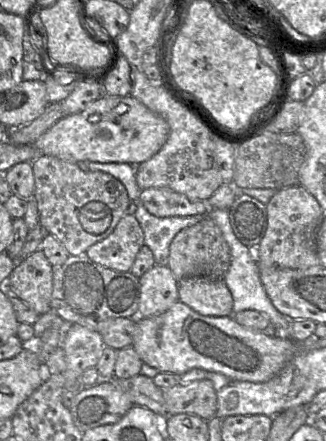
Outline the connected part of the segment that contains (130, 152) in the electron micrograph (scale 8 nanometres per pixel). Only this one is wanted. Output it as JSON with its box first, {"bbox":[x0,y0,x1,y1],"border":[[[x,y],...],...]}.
{"bbox":[32,95,169,166],"border":[[[105,95],[91,102],[83,111],[64,116],[32,145],[43,155],[73,163],[91,161],[138,166],[162,148],[169,131],[162,116],[131,95]]]}

